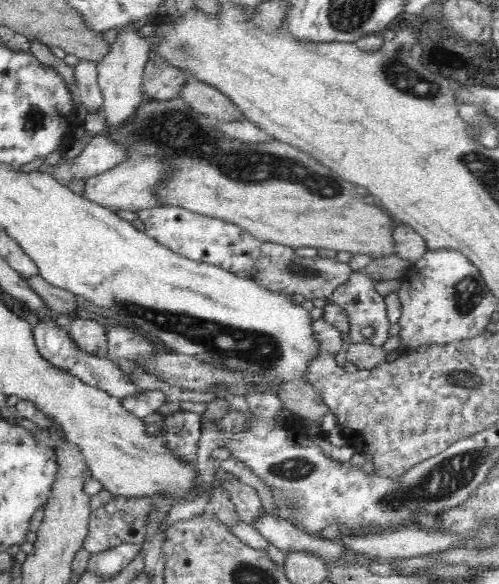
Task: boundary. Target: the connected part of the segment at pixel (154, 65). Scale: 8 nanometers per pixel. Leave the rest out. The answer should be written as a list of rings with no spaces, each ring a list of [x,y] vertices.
[[[157,55],[155,59],[149,59],[142,76],[142,89],[145,99],[166,101],[179,98],[184,87],[193,79],[192,73],[186,69],[175,67],[168,59]]]

